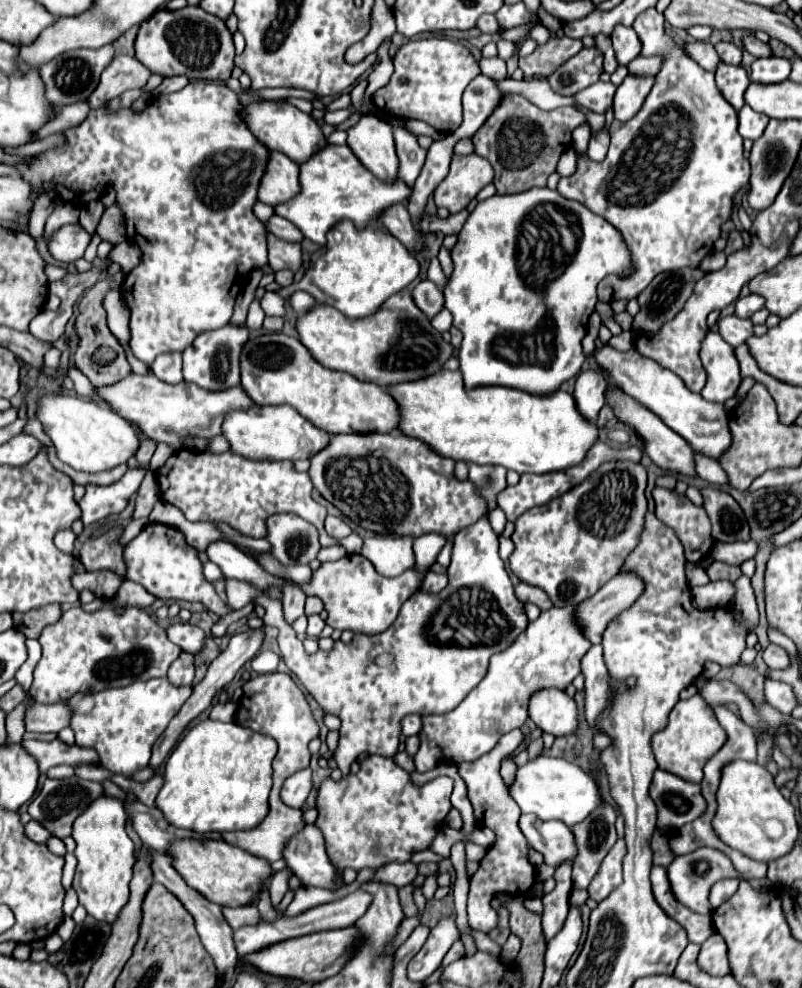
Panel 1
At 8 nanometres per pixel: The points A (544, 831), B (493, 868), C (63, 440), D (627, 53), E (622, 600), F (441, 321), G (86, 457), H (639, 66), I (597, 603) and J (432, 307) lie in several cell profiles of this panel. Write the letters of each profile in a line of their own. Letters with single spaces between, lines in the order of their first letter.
A
B
C G
D
E I
F
H
J

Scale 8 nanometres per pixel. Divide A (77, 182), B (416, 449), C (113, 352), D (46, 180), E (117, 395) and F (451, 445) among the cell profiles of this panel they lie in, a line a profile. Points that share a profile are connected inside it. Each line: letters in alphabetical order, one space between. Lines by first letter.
A D
B
C
E
F

